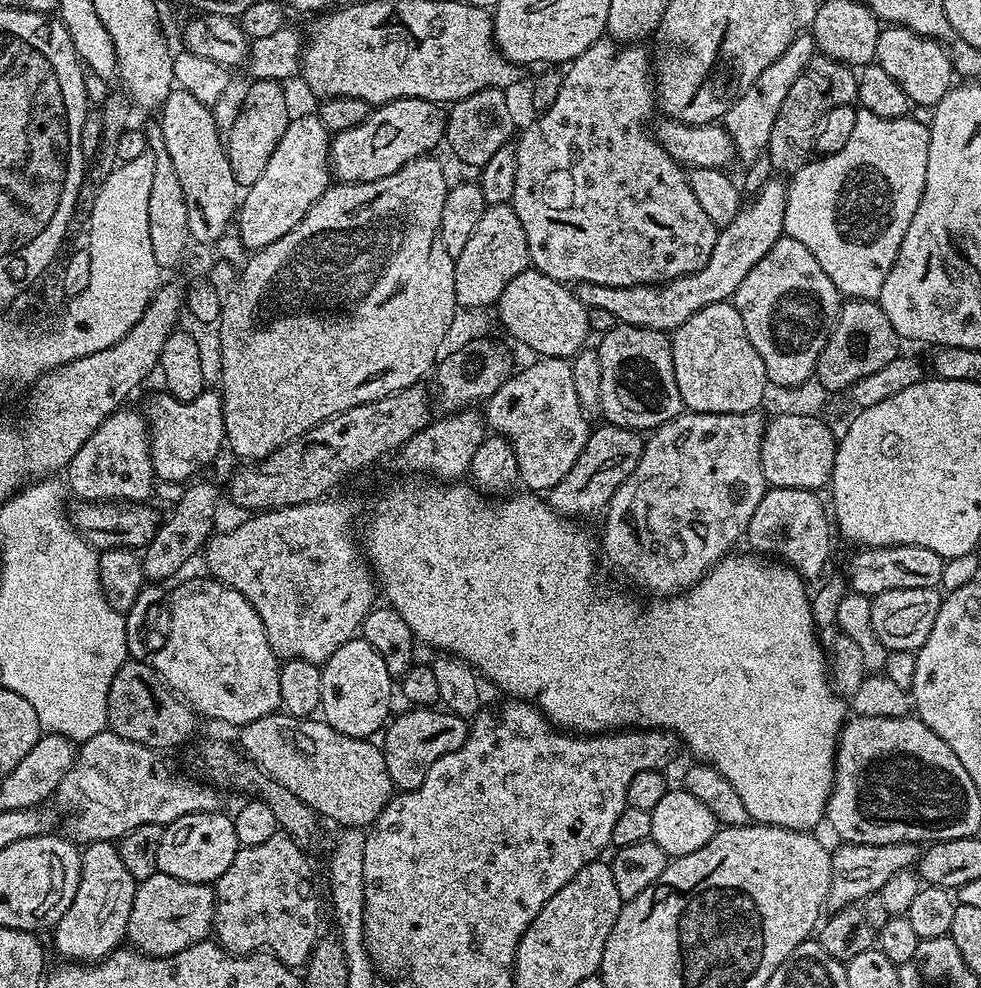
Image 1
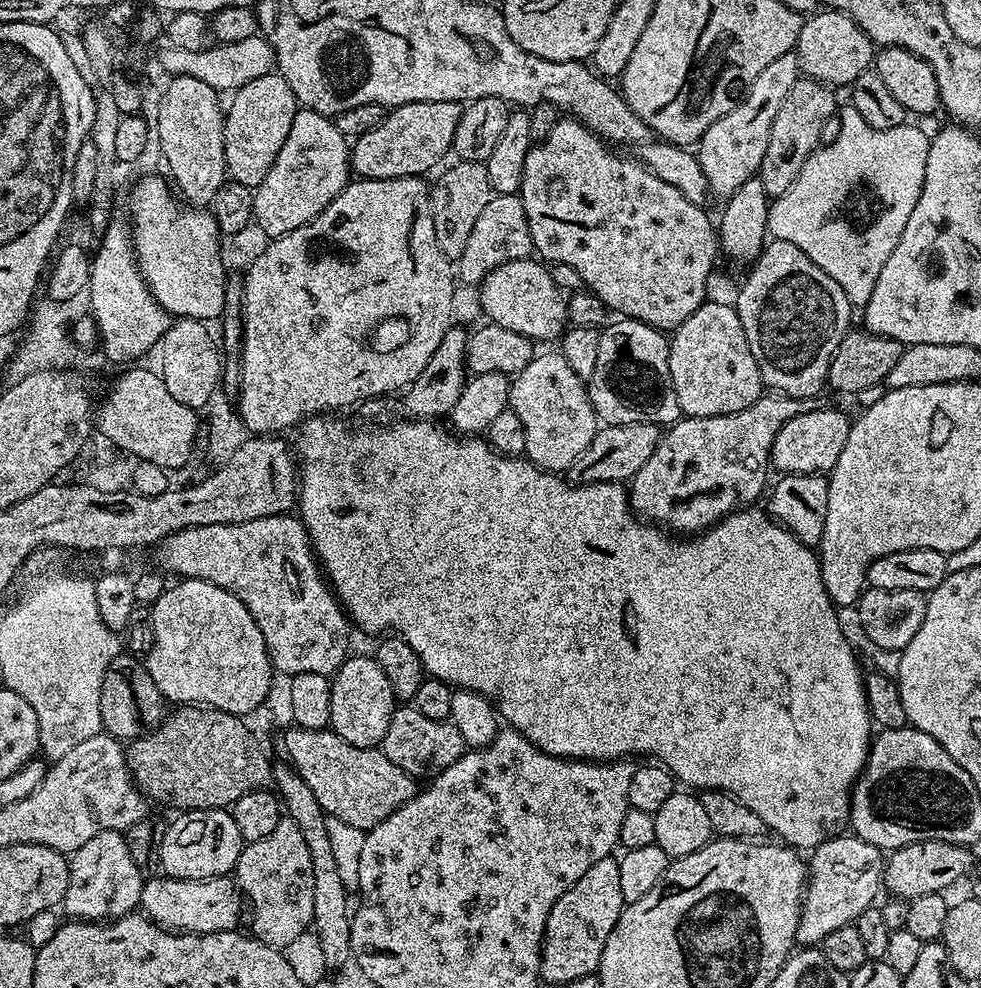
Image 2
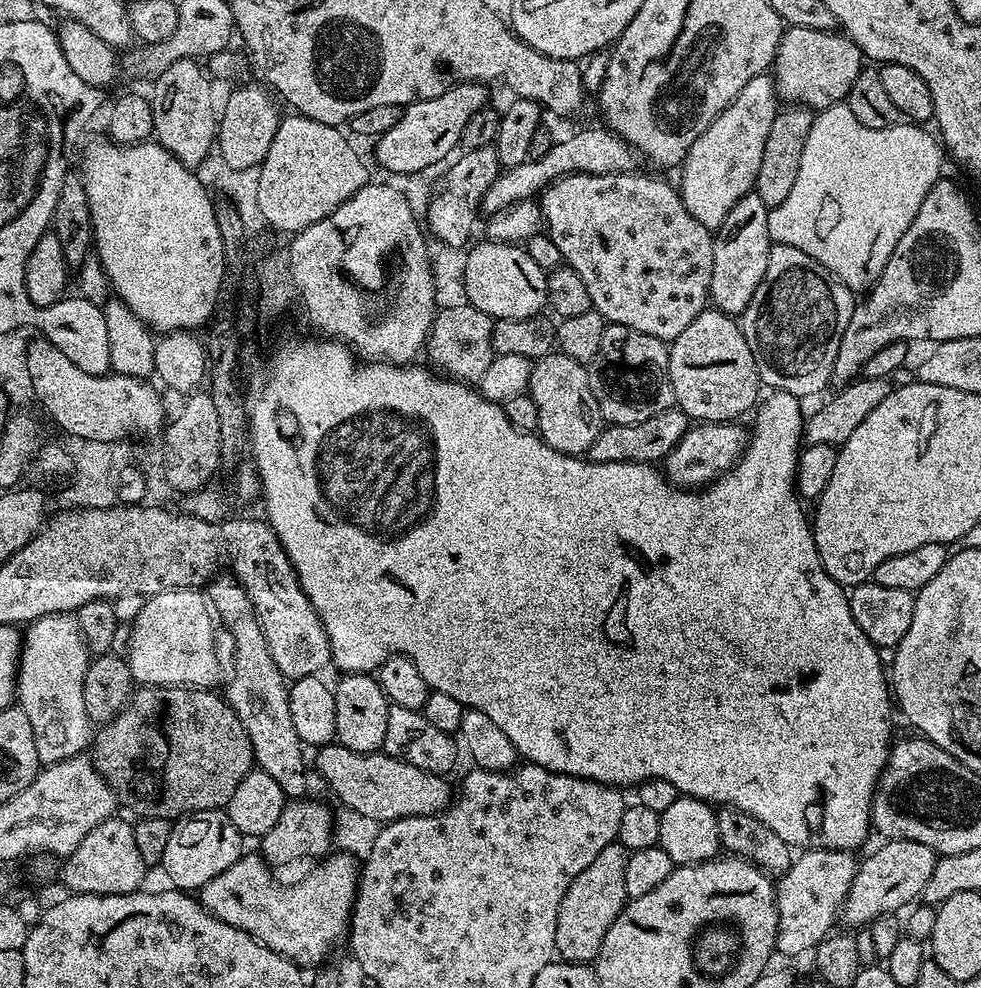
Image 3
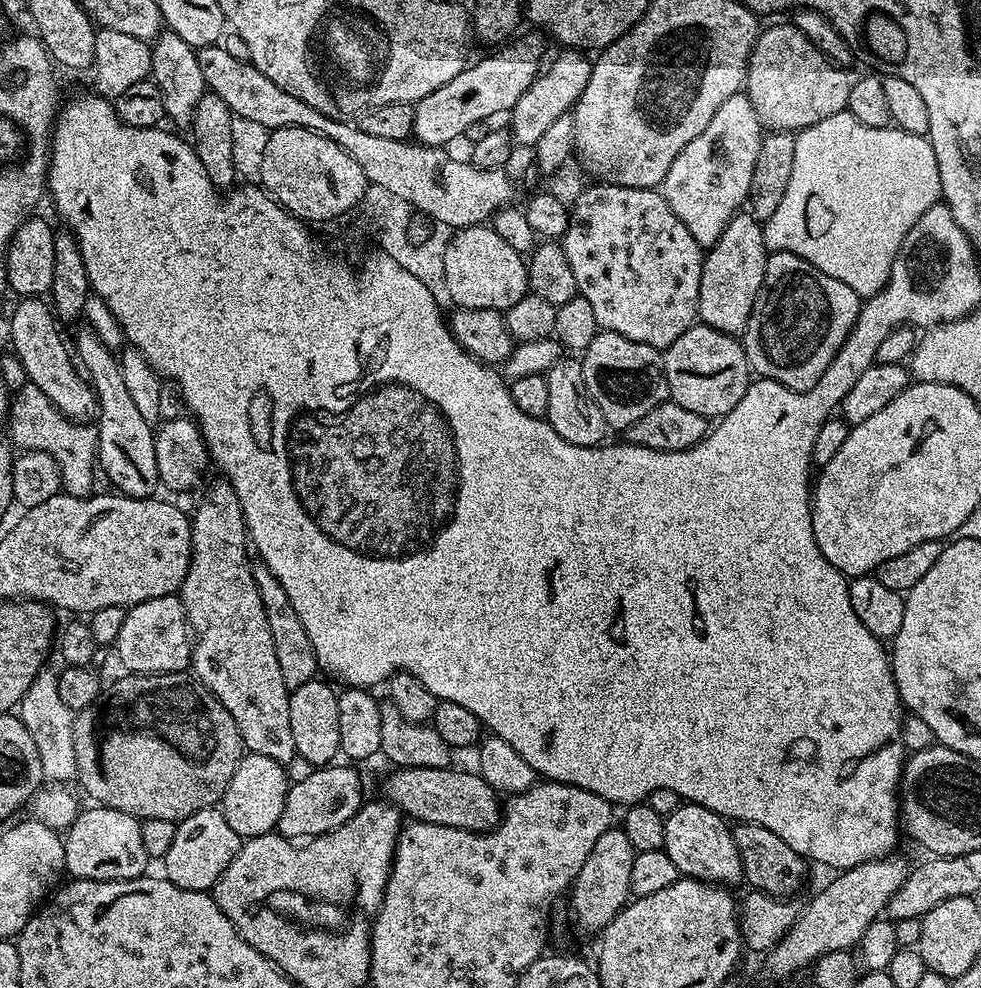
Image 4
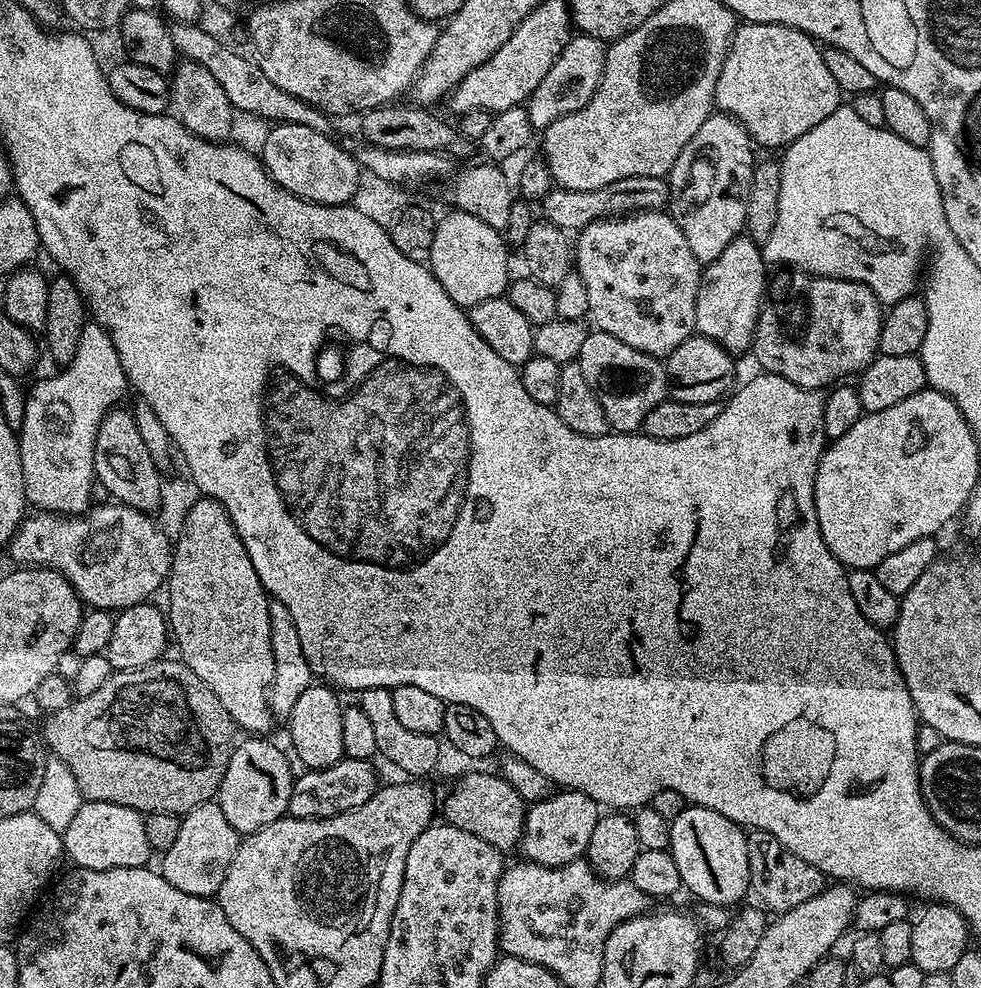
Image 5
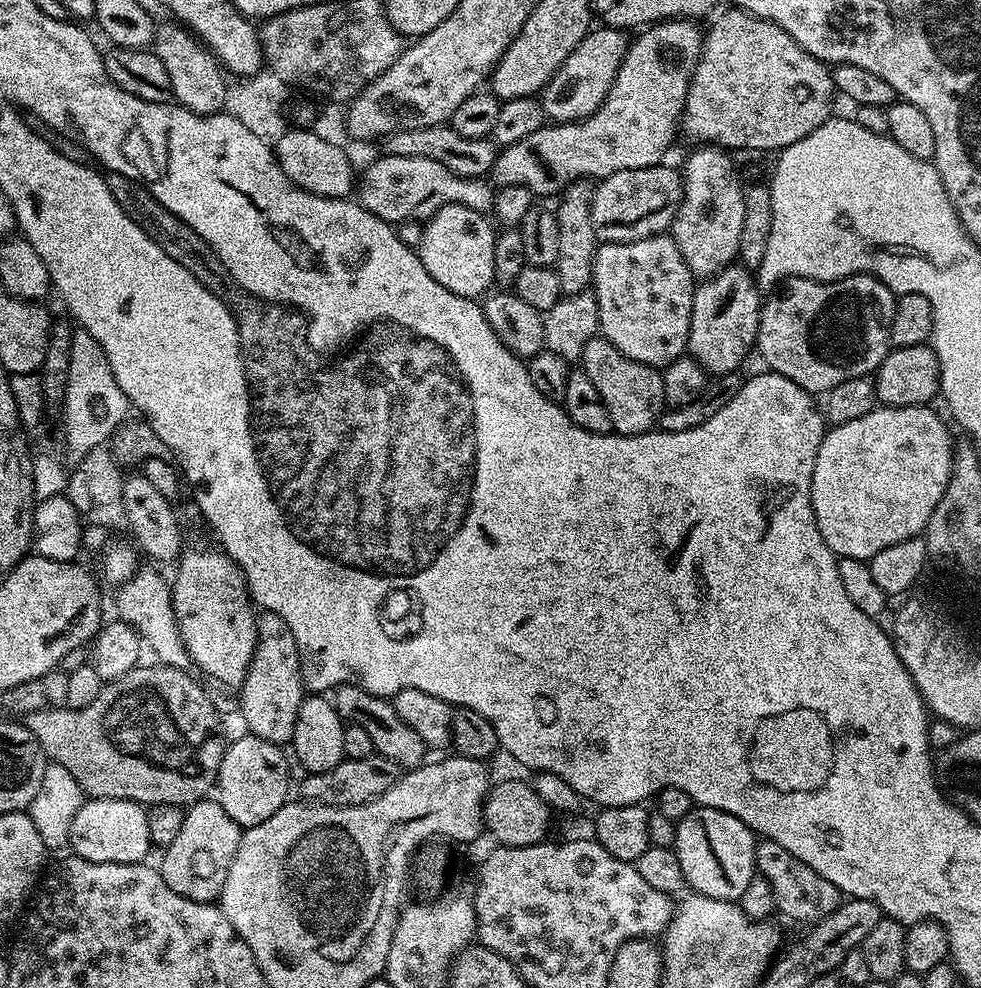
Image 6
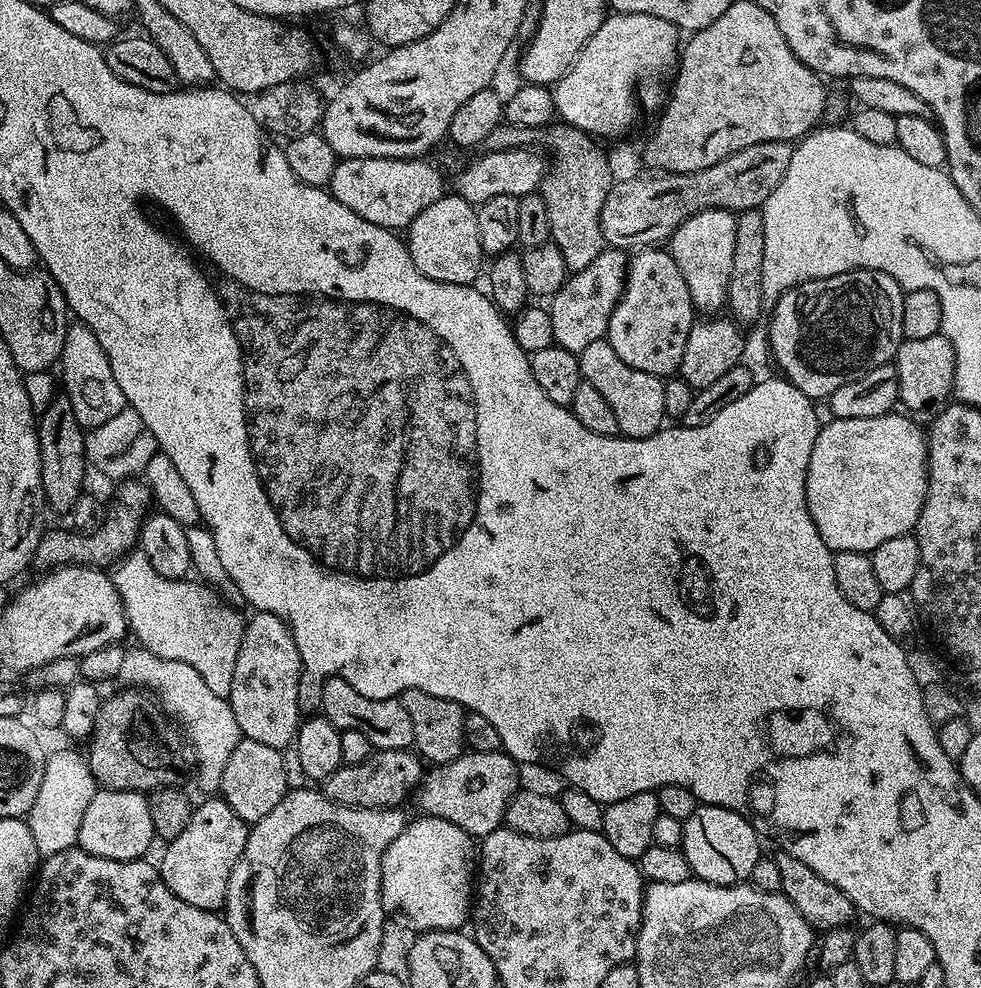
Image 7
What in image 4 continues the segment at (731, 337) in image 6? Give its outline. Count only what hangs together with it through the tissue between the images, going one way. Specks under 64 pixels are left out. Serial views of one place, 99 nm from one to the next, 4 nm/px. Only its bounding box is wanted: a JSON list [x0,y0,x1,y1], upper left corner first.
[698,214,769,336]

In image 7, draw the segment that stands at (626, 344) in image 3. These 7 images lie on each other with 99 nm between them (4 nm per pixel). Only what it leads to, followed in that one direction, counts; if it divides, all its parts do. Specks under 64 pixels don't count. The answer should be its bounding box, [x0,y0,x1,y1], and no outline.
[578,339,666,440]

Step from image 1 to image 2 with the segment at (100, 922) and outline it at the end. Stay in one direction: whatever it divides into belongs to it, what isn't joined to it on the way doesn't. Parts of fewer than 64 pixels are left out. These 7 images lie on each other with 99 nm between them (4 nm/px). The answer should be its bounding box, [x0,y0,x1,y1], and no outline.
[62,830,144,922]

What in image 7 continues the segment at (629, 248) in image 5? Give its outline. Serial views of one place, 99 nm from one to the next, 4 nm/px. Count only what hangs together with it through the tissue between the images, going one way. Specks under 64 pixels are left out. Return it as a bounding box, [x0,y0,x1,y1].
[606,246,694,378]

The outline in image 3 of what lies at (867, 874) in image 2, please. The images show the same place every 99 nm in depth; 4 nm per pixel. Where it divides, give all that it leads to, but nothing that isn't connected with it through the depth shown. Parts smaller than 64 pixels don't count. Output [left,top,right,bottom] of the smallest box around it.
[776,848,859,956]

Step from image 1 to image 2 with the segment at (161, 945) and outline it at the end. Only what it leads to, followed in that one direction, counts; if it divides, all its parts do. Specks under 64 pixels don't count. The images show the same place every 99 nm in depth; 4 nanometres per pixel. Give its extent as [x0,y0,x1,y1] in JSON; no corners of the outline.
[139,874,242,932]

